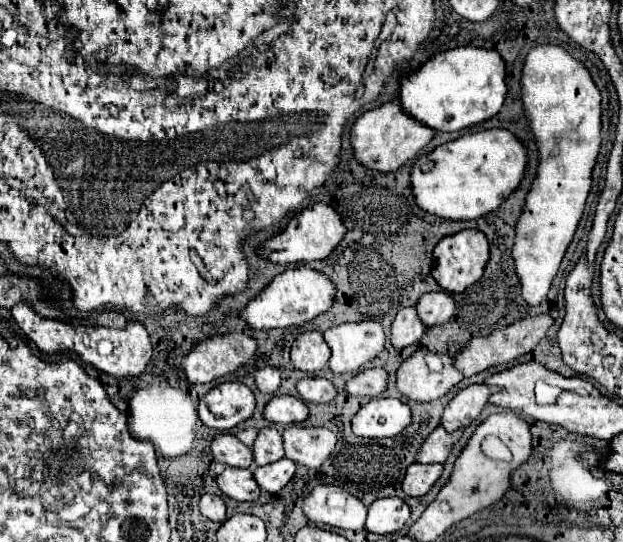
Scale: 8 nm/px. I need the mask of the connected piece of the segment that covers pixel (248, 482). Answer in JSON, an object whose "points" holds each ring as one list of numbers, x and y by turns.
{"points":[[226,467,216,481,222,493,236,501,256,501,260,497,260,487,254,481,254,473,250,469]]}

